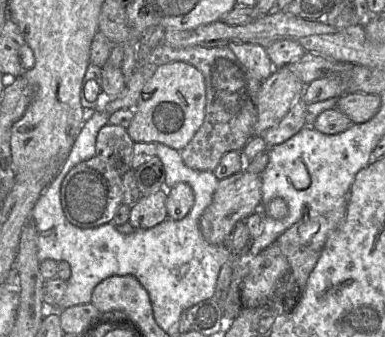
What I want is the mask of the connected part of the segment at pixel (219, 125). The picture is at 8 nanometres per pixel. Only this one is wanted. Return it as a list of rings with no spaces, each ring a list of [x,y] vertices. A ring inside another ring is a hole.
[[[163,43],[158,45],[148,58],[148,63],[157,67],[171,62],[191,64],[205,79],[205,118],[191,141],[180,151],[180,155],[187,167],[197,171],[213,172],[226,153],[241,152],[254,136],[257,93],[261,82],[250,75],[228,46],[172,48]]]

